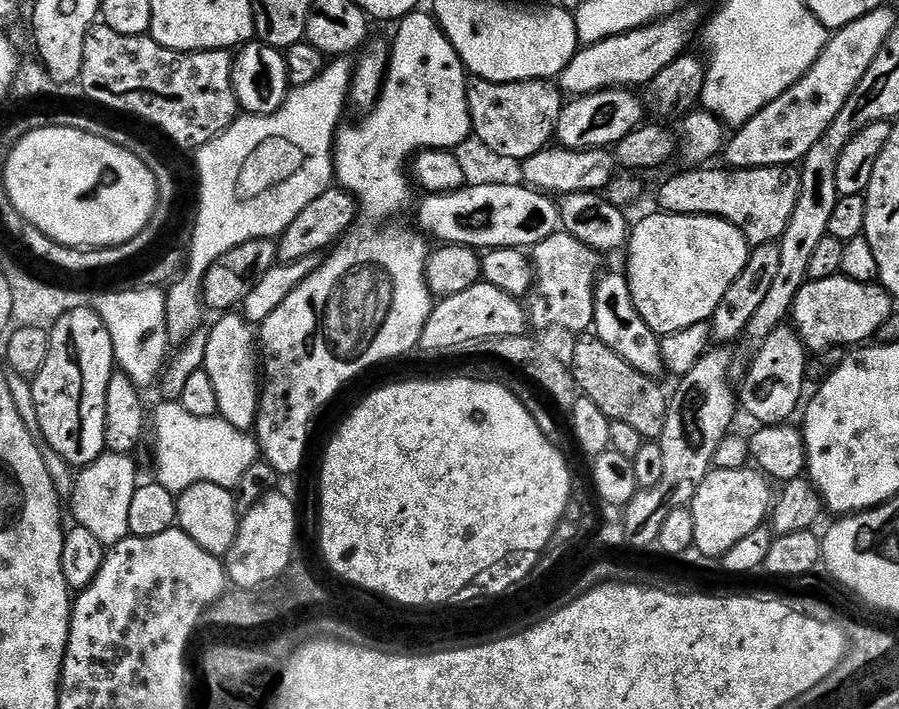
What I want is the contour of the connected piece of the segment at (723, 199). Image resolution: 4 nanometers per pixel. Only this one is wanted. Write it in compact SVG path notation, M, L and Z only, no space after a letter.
M696 166L696 167L693 167L691 170L684 170L684 171L688 171L688 172L680 172L677 174L677 176L670 177L669 180L666 181L665 184L662 185L660 188L660 204L658 204L659 211L672 212L672 213L674 213L675 216L717 216L718 218L722 218L726 222L730 222L734 226L738 226L744 232L744 236L746 239L748 239L749 245L755 246L757 244L777 243L777 241L779 241L780 236L786 230L786 226L790 226L790 214L794 214L794 206L798 202L798 190L800 189L800 173L799 173L799 171L796 171L796 170L789 171L789 169L787 167L783 167L783 168L734 168L731 170L729 170L727 167L724 167L724 166L719 166L720 168L712 168L712 167L716 167L716 166Z

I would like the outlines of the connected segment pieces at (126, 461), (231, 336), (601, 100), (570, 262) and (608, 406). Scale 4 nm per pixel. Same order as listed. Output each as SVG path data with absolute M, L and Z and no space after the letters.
M105 450L94 462L83 465L75 473L70 499L72 499L72 512L70 508L70 516L72 516L77 525L85 527L94 534L98 540L105 546L111 546L122 542L130 535L130 502L134 498L134 490L138 486L136 480L136 464L132 456L123 456L122 454L114 454Z
M224 314L219 317L216 325L211 325L206 342L206 358L202 371L210 374L210 382L218 397L218 414L230 426L252 430L256 427L256 411L260 405L260 390L262 387L262 376L258 371L258 340L254 335L253 325L249 324L240 314Z
M611 88L605 92L569 99L560 109L555 143L561 148L611 149L618 142L622 142L626 134L630 134L645 123L646 104L641 97L639 100L636 94L632 90Z
M561 230L538 242L531 249L530 259L534 279L532 291L526 297L526 311L531 327L561 328L564 332L575 334L587 333L593 327L596 281L602 272L601 253Z
M584 334L572 348L572 360L570 367L572 376L576 379L576 387L579 395L590 398L590 402L596 403L606 418L612 422L623 422L638 434L644 436L645 441L659 441L662 430L666 426L666 414L668 413L669 393L664 393L664 388L659 379L647 376L636 370L606 342L602 342L595 334Z

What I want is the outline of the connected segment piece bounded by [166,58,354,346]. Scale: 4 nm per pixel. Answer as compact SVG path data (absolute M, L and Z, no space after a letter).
M336 58L314 82L301 88L292 88L284 104L269 116L241 115L220 136L216 136L201 148L195 149L196 172L200 175L200 209L196 212L196 225L192 228L192 245L186 248L186 271L182 278L166 292L166 326L168 338L173 345L186 343L198 329L205 327L206 305L202 299L204 276L223 256L230 254L234 246L242 242L279 238L318 198L334 184L334 141L341 127L344 107L349 107L348 91L352 85L354 64L348 58Z

